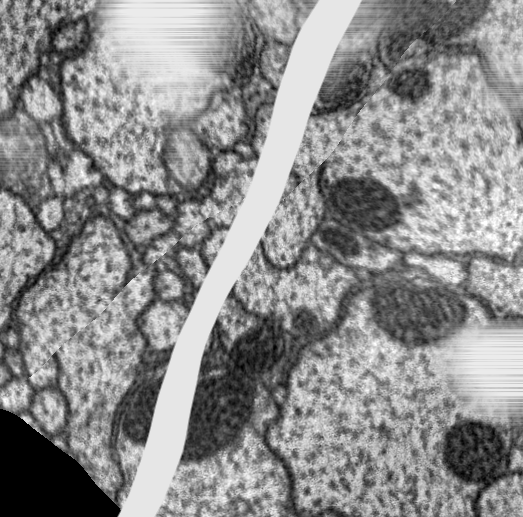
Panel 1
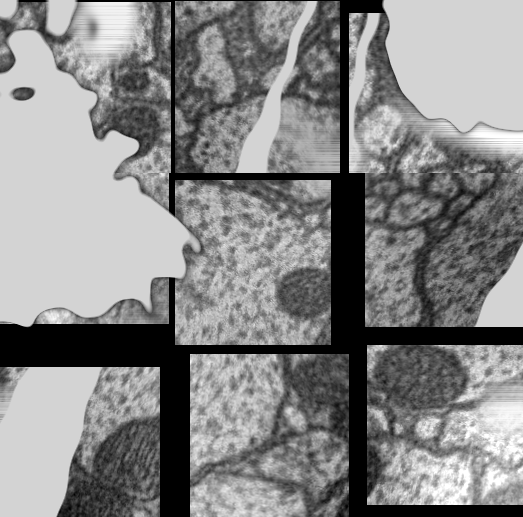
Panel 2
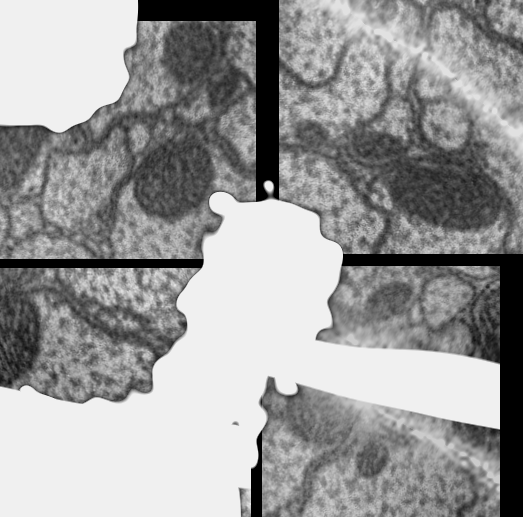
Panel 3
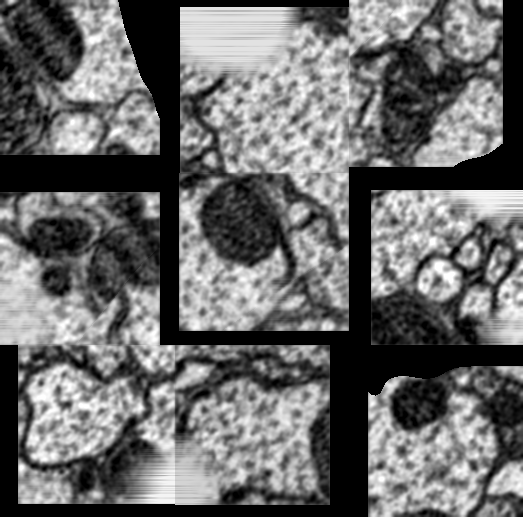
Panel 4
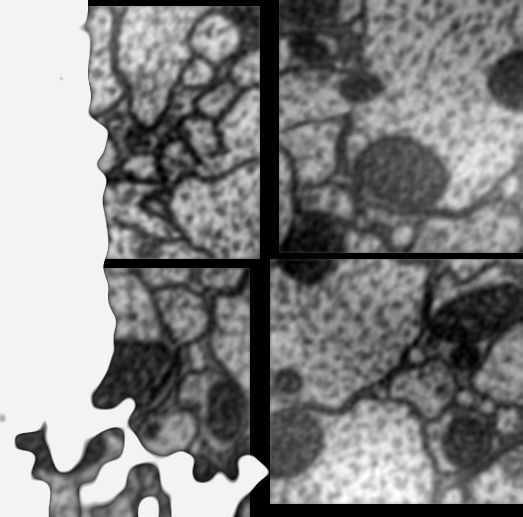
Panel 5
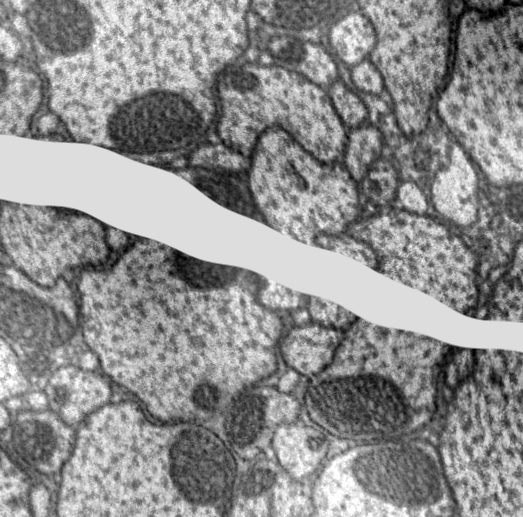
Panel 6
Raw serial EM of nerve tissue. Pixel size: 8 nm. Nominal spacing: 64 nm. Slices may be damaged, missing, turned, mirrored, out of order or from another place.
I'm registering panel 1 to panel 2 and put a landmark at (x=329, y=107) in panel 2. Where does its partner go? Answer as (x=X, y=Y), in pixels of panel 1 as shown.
(x=160, y=194)

